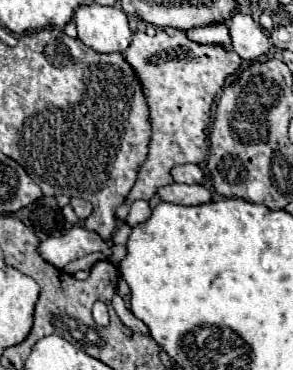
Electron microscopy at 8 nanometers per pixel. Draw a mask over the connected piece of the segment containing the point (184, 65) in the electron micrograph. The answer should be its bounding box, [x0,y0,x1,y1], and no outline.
[117,29,241,221]

